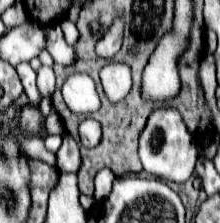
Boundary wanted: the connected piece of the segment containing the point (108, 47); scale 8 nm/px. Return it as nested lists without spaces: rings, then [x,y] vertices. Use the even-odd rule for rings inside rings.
[[[115,20],[113,26],[109,30],[105,30],[105,34],[99,38],[95,50],[99,56],[111,58],[121,48],[121,42],[123,42],[123,22]]]

